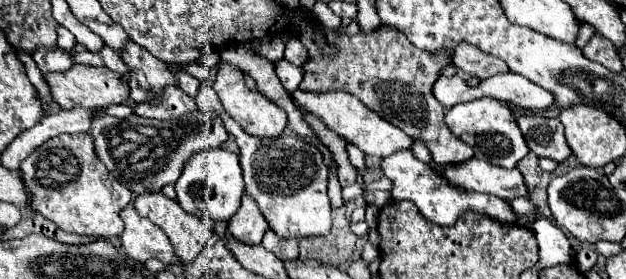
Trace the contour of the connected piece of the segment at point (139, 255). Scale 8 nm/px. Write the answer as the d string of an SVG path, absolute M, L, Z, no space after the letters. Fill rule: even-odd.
M132 203L126 209L122 209L120 217L124 221L124 231L120 235L120 243L122 243L122 251L126 255L130 255L132 259L142 261L142 263L150 257L156 257L166 263L174 263L176 255L174 255L174 249L172 249L168 237L164 235L164 231L160 227L156 227L154 223L146 221L144 217L140 217Z

